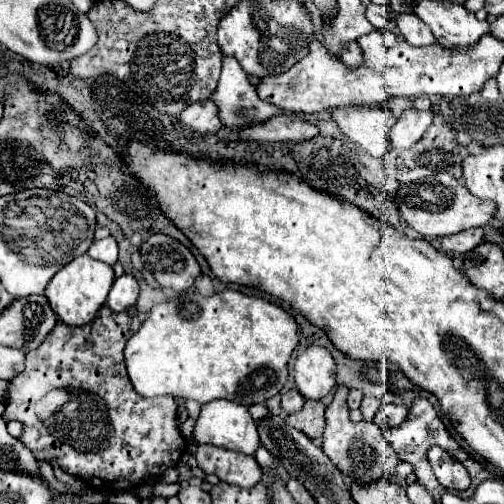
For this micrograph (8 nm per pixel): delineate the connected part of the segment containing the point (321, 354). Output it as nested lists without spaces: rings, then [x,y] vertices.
[[[322,346],[306,348],[294,364],[294,382],[306,400],[324,398],[336,384],[336,364]]]

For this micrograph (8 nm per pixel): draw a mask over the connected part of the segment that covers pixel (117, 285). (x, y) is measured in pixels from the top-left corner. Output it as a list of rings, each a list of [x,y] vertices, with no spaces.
[[[124,274],[114,280],[112,290],[106,298],[106,306],[112,312],[126,312],[136,304],[136,300],[138,300],[138,282],[134,276]]]

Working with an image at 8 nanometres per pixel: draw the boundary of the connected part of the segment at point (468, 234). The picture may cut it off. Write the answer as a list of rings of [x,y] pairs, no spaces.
[[[468,228],[468,230],[462,230],[458,234],[452,234],[450,238],[442,238],[440,246],[444,252],[464,254],[464,252],[474,250],[478,244],[482,244],[482,240],[484,240],[482,228]]]

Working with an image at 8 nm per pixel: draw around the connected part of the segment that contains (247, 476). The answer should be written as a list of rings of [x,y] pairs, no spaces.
[[[198,446],[194,454],[198,466],[206,474],[216,474],[222,482],[234,484],[238,488],[252,488],[262,480],[262,468],[254,456],[244,456],[226,448],[216,446]]]

